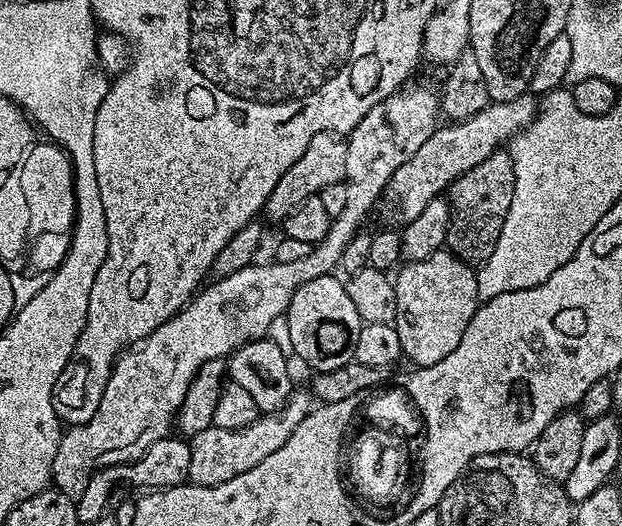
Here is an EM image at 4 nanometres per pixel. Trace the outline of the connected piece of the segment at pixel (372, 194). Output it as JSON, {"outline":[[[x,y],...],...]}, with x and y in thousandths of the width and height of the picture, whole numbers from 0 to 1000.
{"outline":[[[654,160],[624,188],[605,196],[579,234],[555,262],[556,272],[556,335],[553,365],[556,392],[531,422],[527,447],[508,466],[500,466],[495,485],[474,492],[471,500],[441,496],[434,504],[404,500],[386,515],[373,515],[373,523],[339,532],[330,546],[293,582],[293,589],[265,610],[251,629],[244,629],[227,648],[214,650],[190,673],[183,694],[177,700],[174,736],[167,736],[167,751],[161,751],[161,774],[148,797],[132,808],[111,810],[96,835],[96,850],[90,857],[90,873],[84,873],[80,903],[85,928],[124,947],[141,926],[141,911],[158,892],[170,892],[175,884],[203,884],[207,876],[225,873],[244,842],[275,829],[283,808],[289,774],[296,766],[296,751],[302,751],[302,736],[309,721],[336,686],[357,686],[400,648],[426,643],[434,631],[437,614],[458,597],[463,576],[469,576],[469,561],[489,538],[502,530],[532,525],[543,511],[547,485],[553,485],[553,470],[577,449],[588,411],[601,397],[608,380],[616,380],[624,340],[637,325],[637,317],[650,317],[669,287],[686,268],[707,238],[707,184],[685,162]]]}

